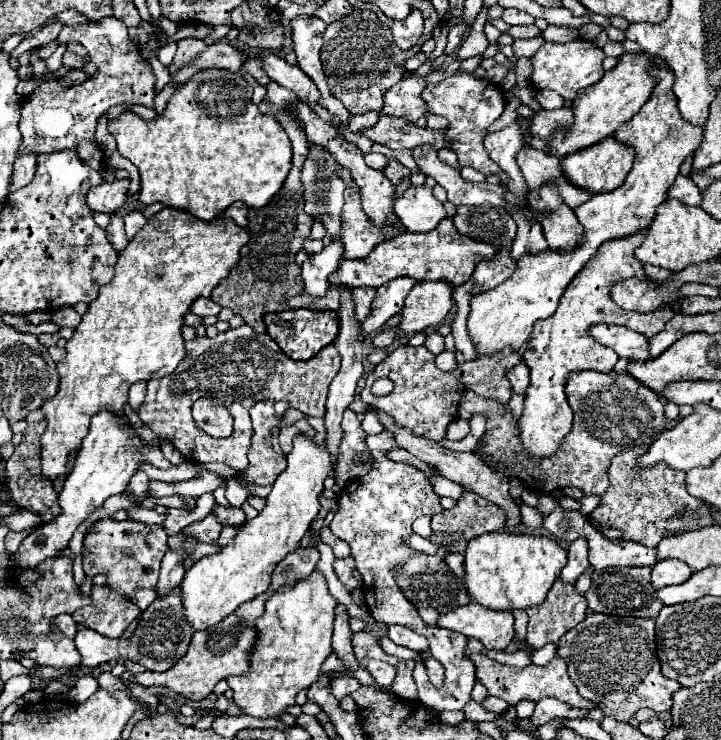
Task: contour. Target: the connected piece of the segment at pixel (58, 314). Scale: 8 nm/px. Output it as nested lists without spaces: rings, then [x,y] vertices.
[[[57,308],[53,314],[51,314],[51,320],[59,326],[71,326],[71,328],[77,328],[79,322],[81,322],[81,316],[73,310],[73,308]]]

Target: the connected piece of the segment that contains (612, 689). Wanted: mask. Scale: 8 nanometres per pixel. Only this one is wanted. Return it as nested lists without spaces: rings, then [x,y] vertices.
[[[607,614],[587,616],[557,642],[557,654],[567,662],[579,694],[597,702],[605,716],[627,724],[635,724],[635,712],[641,708],[671,710],[671,694],[679,684],[661,674],[655,648],[655,620]]]

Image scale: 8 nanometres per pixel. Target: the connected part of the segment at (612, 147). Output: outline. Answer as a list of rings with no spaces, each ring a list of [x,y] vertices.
[[[609,136],[593,146],[567,154],[565,158],[561,158],[561,166],[565,168],[565,174],[569,176],[569,180],[573,180],[573,184],[597,194],[597,192],[609,192],[611,188],[621,186],[625,176],[629,174],[633,158],[635,158],[633,146],[619,142],[615,136]]]

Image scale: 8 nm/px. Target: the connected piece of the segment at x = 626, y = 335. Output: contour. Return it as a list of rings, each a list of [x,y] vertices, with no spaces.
[[[593,324],[589,328],[589,336],[603,346],[609,346],[617,352],[617,356],[629,360],[647,360],[649,358],[649,344],[647,338],[635,330],[625,326],[611,326],[611,324]]]

